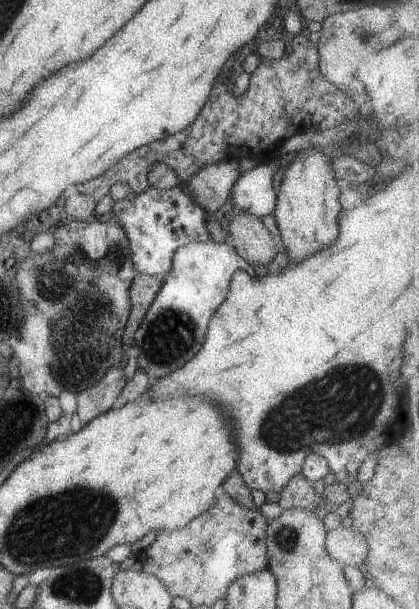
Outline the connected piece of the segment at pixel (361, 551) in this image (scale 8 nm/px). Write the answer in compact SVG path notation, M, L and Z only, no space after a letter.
M341 525L327 530L324 539L326 552L334 560L340 561L345 566L357 566L363 568L363 561L367 555L367 543L365 538L352 527Z

